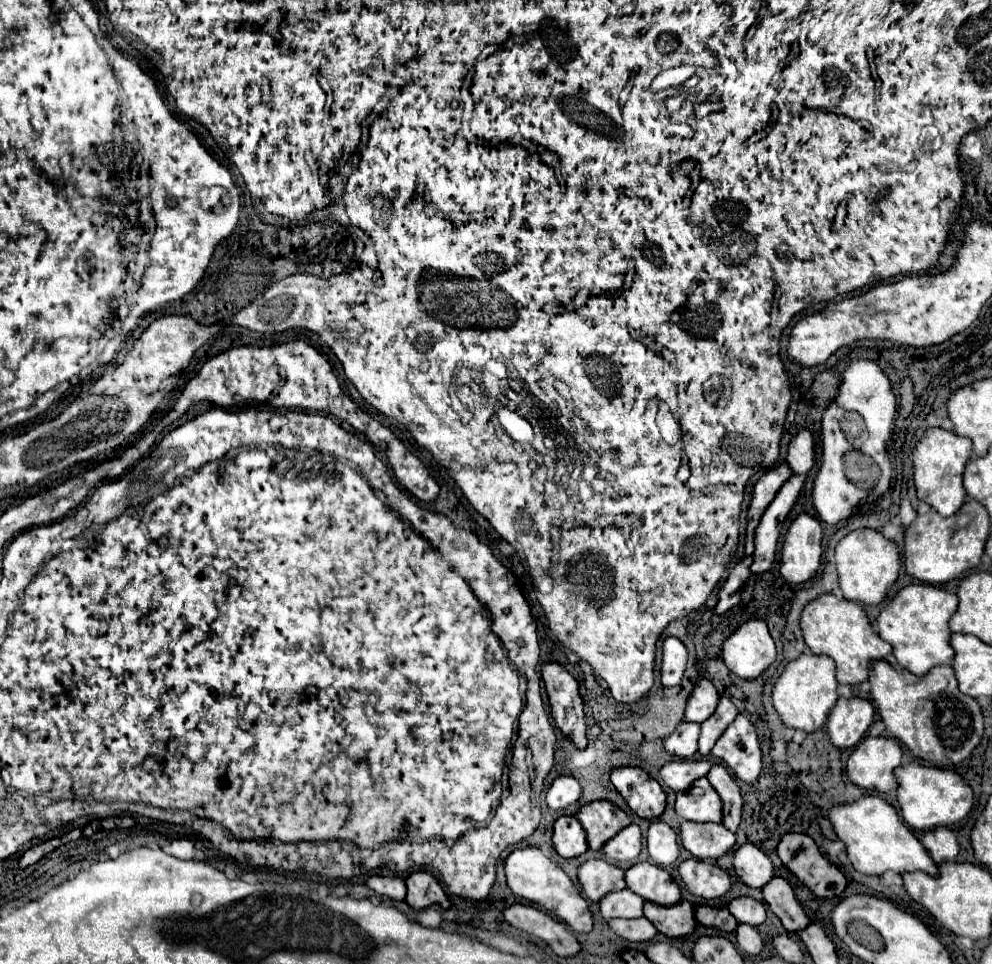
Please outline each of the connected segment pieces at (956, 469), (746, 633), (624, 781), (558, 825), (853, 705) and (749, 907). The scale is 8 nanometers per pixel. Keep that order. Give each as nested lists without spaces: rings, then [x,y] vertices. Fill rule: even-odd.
[[[930,427],[914,449],[914,485],[920,501],[934,507],[942,517],[954,515],[966,501],[966,491],[962,487],[964,465],[972,457],[972,443],[952,431]]]
[[[762,619],[740,625],[722,643],[722,661],[742,679],[758,677],[776,659],[776,645]]]
[[[618,767],[612,771],[610,779],[638,817],[654,819],[662,815],[666,793],[662,791],[660,783],[654,781],[646,771],[640,767]]]
[[[574,815],[558,817],[554,823],[554,849],[560,857],[578,857],[588,849],[586,835]]]
[[[840,697],[836,707],[828,713],[826,733],[834,747],[854,747],[866,733],[874,719],[874,705],[860,697]]]
[[[736,897],[728,903],[728,911],[740,921],[748,923],[752,927],[758,927],[766,919],[766,909],[760,901],[750,899],[750,897]]]

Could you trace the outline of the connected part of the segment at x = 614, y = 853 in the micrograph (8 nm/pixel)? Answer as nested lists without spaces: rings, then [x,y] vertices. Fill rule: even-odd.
[[[636,823],[624,827],[616,837],[608,839],[602,853],[614,861],[634,861],[642,851],[642,833]]]

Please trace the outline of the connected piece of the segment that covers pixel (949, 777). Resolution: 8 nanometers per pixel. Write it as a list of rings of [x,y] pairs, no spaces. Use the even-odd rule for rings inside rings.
[[[908,763],[908,765],[896,767],[894,777],[898,781],[898,803],[902,809],[902,817],[916,831],[958,823],[960,819],[966,817],[966,813],[972,807],[972,801],[974,801],[972,789],[964,783],[964,779],[958,773],[950,769]]]

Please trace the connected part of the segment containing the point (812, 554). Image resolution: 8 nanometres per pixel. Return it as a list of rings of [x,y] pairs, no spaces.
[[[800,513],[790,523],[780,549],[780,575],[788,583],[804,583],[814,577],[822,555],[822,527],[818,519]]]

